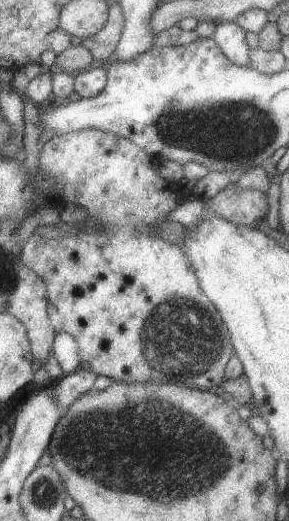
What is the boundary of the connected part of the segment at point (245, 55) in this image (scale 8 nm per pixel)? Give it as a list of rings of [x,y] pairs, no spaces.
[[[224,21],[215,24],[211,38],[232,64],[249,67],[249,48],[245,42],[245,34],[237,24]]]

